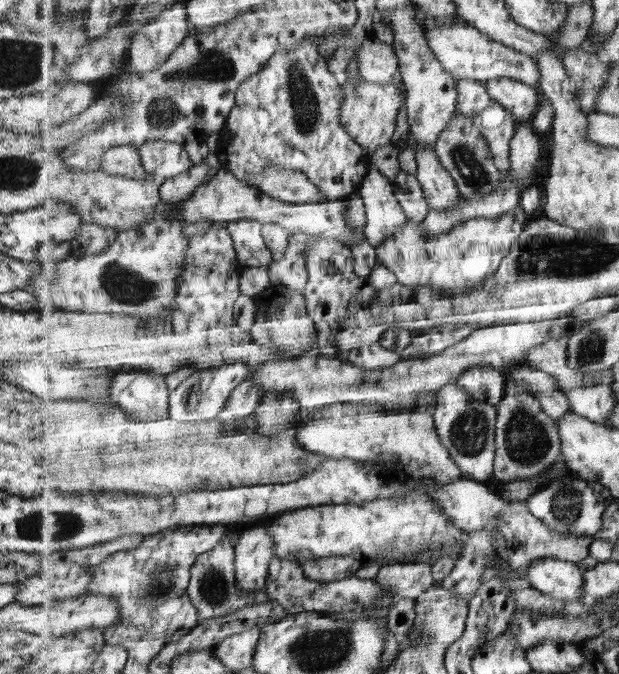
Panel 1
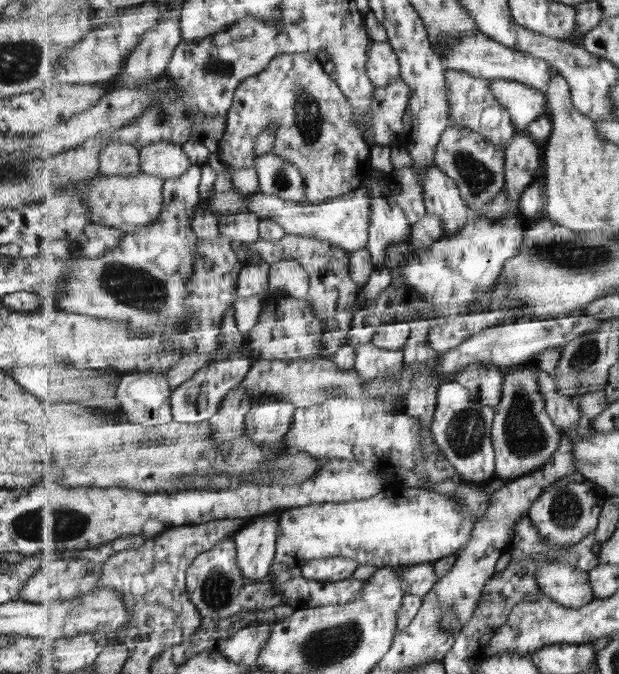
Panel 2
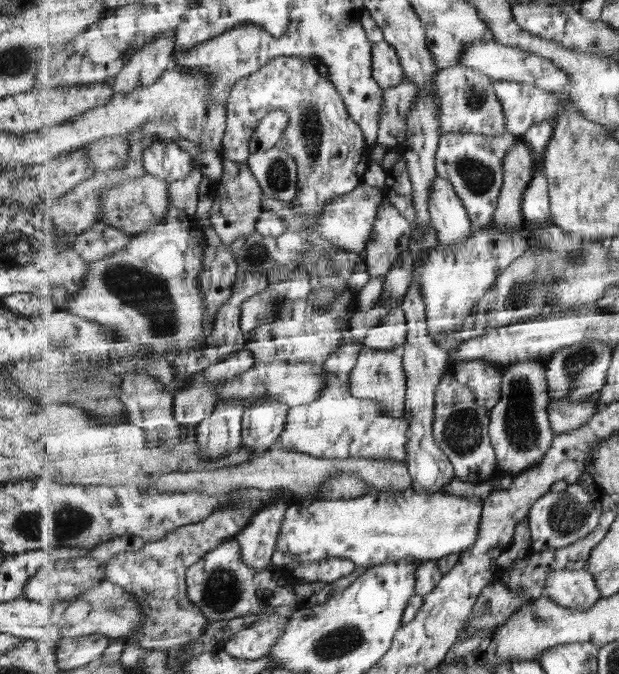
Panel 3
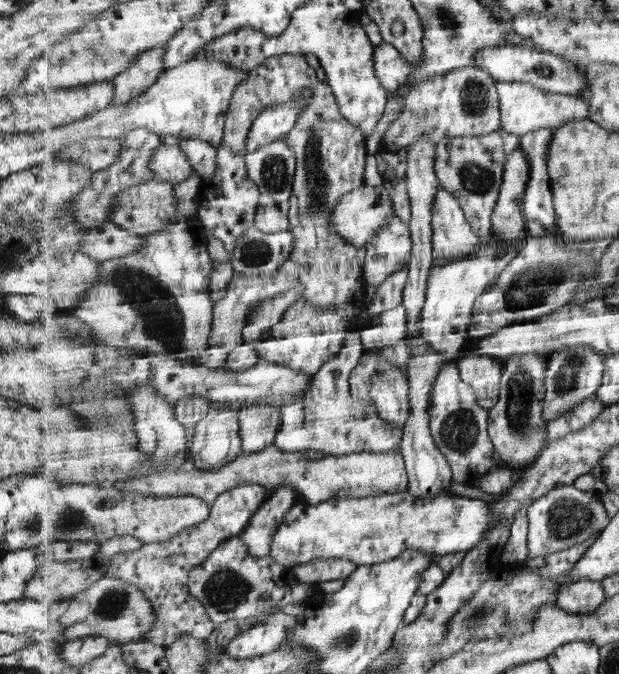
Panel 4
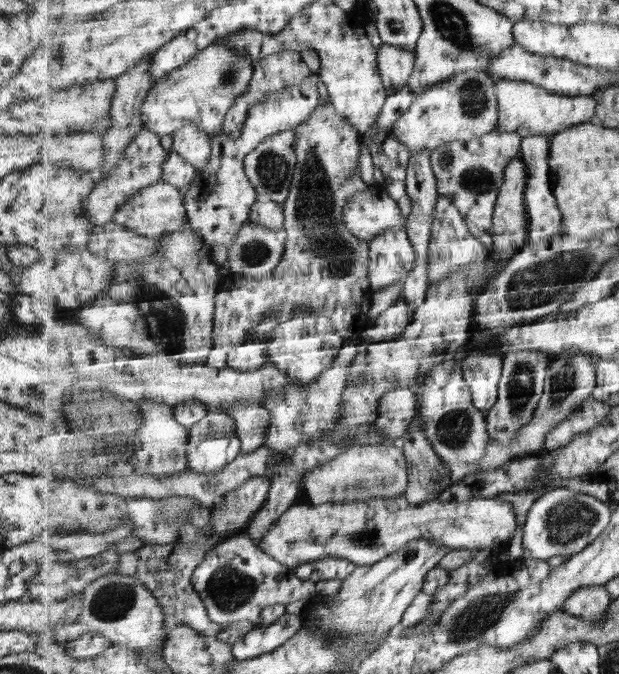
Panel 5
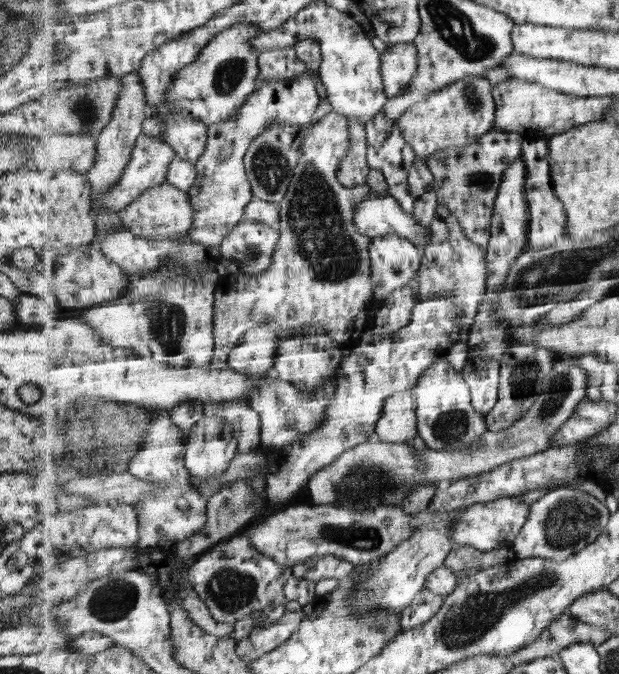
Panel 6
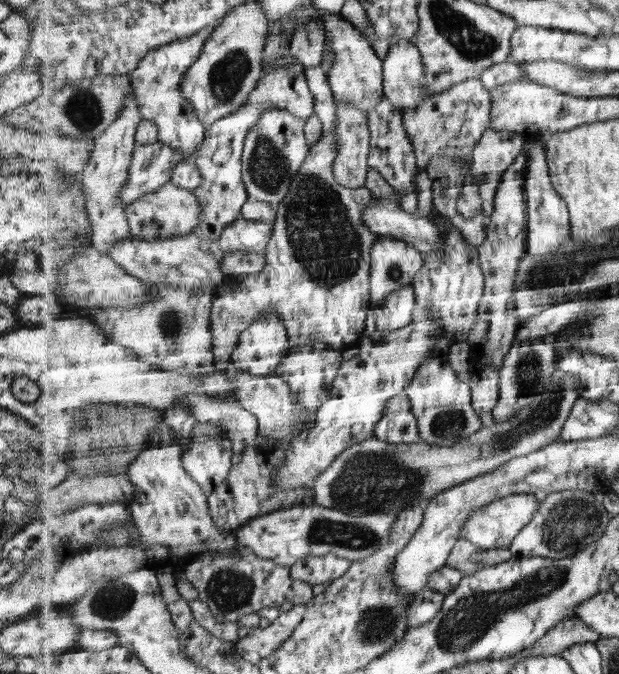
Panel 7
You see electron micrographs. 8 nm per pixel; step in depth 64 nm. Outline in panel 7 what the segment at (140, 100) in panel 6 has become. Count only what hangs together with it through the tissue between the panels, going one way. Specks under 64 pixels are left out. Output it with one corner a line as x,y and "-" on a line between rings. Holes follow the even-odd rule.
132,86
129,95
125,97
125,106
121,109
117,120
93,140
91,158
82,173
85,197
87,197
87,212
92,226
92,246
104,254
108,254
109,249
117,241
132,236
125,212
126,205
121,202
123,199
121,193
129,179
129,169
133,162
135,144
137,144
137,126
141,124
141,120
143,120
143,113

